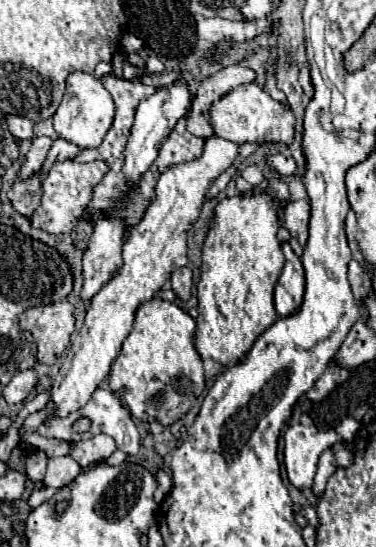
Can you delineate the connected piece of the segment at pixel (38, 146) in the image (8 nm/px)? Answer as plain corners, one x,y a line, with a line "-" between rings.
46,136
34,138
32,146
26,152
26,158
24,158
24,162
22,162
20,170
18,170
18,178
30,178
32,172
36,172
42,166
50,146
52,146
52,138
46,138

